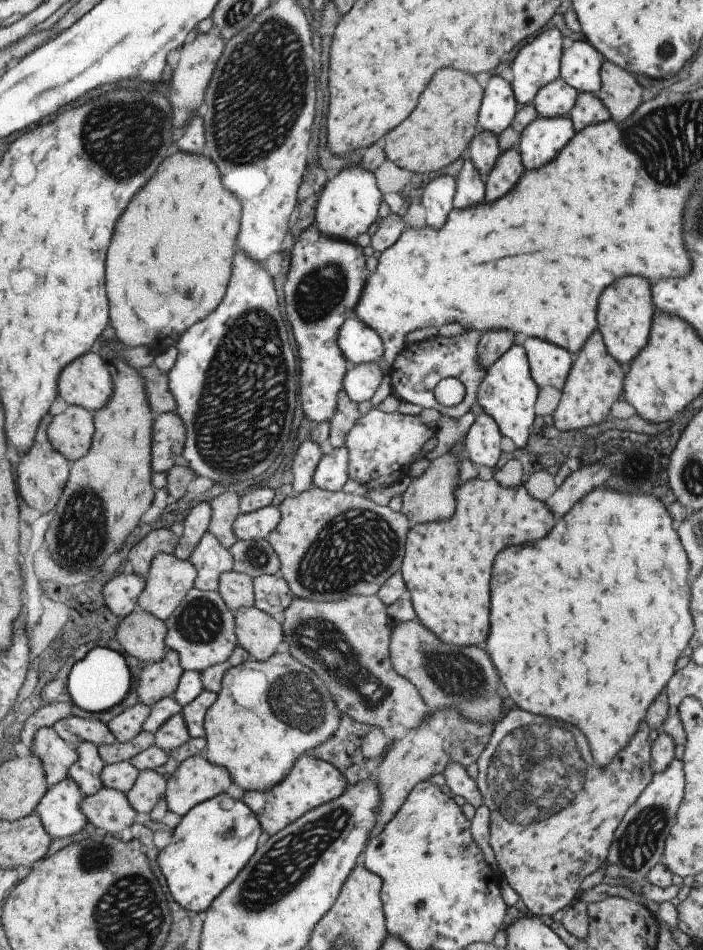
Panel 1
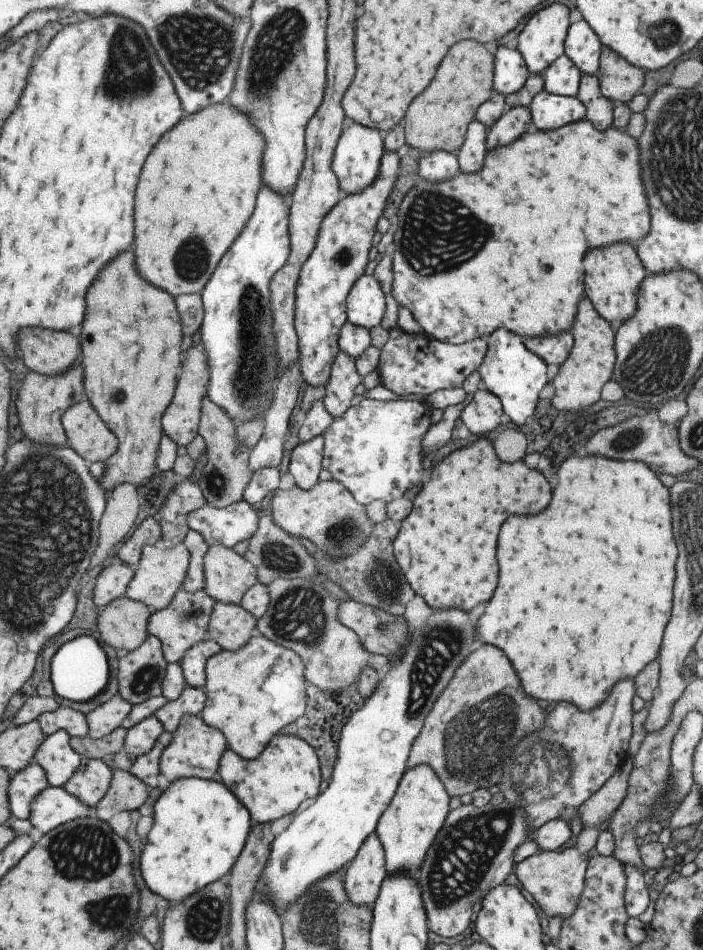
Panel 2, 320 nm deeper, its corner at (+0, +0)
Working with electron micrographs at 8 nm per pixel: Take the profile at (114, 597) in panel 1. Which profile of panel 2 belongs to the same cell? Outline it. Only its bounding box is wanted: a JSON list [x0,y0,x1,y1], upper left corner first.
[93,563,133,609]

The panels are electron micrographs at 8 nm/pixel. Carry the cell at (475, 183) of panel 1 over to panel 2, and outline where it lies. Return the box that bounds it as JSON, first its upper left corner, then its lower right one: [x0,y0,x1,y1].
[455,118,486,174]

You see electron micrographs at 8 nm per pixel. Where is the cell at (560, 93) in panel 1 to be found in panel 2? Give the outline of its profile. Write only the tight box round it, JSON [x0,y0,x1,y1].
[541,54,582,97]

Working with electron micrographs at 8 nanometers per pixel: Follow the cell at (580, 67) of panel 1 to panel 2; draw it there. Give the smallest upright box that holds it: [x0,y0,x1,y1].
[563,19,602,74]

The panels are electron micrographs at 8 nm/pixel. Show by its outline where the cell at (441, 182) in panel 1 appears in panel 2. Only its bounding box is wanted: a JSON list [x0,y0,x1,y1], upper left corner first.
[418,150,459,181]

